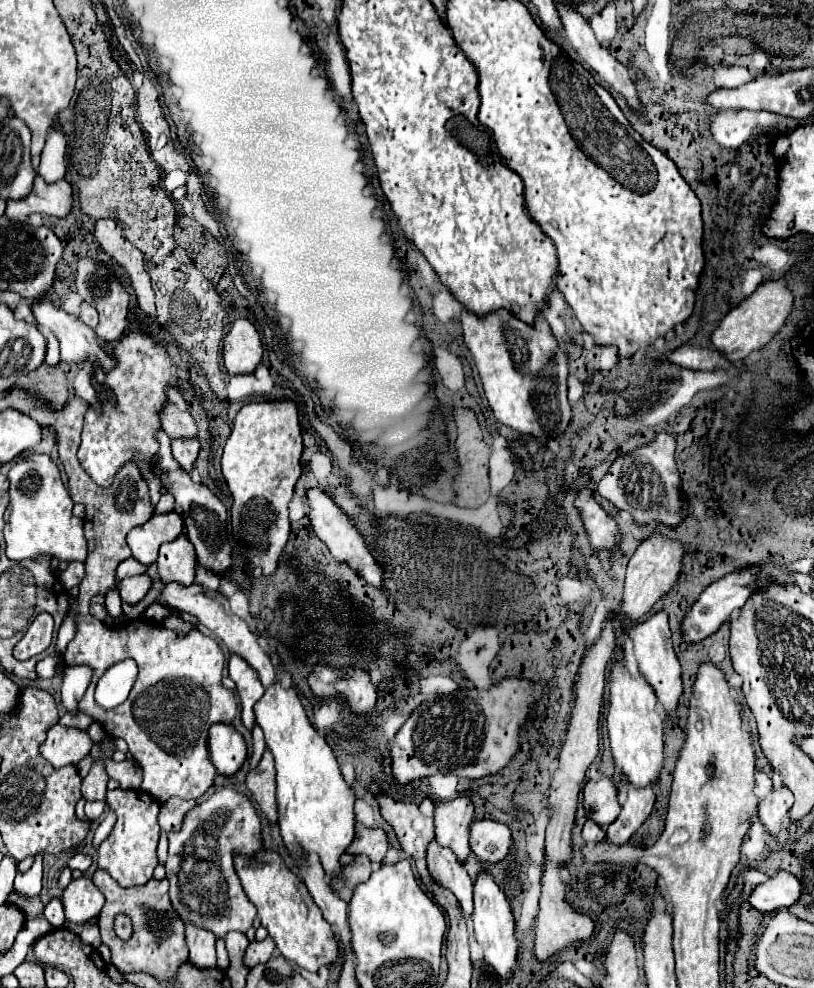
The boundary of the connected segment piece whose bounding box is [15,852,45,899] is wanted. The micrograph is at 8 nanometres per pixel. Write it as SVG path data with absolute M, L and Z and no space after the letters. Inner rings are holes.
M45 852L35 856L33 867L27 873L17 873L15 877L15 889L23 899L37 897L41 893L41 862Z

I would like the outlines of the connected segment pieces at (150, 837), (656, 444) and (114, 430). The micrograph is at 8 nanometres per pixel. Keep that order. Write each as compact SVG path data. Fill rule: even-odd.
M115 789L107 793L107 803L111 807L111 811L115 811L117 821L115 827L111 831L111 835L101 843L101 847L97 849L99 853L99 867L105 869L121 887L133 887L133 885L145 885L151 877L153 877L153 869L157 867L157 843L159 843L159 823L157 823L157 815L159 815L159 801L155 801L149 793L141 791L141 789Z
M661 433L653 443L615 459L607 475L599 481L597 491L617 509L629 511L637 523L663 521L667 525L677 525L683 519L685 509L679 493L679 473L675 467L675 439Z
M143 333L123 335L115 347L113 359L117 361L117 367L113 369L113 373L105 375L103 383L113 389L117 405L113 407L105 403L101 395L97 395L101 399L103 415L97 415L93 407L87 411L85 427L81 433L81 445L77 453L79 463L99 487L111 485L113 475L125 461L137 461L135 451L141 451L145 461L155 471L155 453L159 449L159 443L155 441L155 431L161 429L157 411L167 401L165 387L177 387L177 381L181 377L179 369L173 365L167 351Z

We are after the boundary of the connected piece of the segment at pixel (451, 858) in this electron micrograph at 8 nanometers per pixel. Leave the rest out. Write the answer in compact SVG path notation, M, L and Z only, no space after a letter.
M431 843L427 849L427 867L439 885L447 887L451 893L455 893L459 905L463 907L465 917L471 917L473 913L473 881L467 875L467 871L459 865L455 855L451 855L451 849L441 847L439 843Z

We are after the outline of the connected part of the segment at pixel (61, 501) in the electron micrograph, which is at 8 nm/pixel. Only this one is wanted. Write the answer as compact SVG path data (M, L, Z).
M29 455L25 459L19 459L13 469L9 471L9 509L7 509L7 525L5 525L5 543L7 543L7 557L13 561L23 559L39 559L39 557L53 557L59 561L85 561L87 559L87 541L83 535L83 519L75 517L71 513L73 499L69 497L57 465L47 455Z

